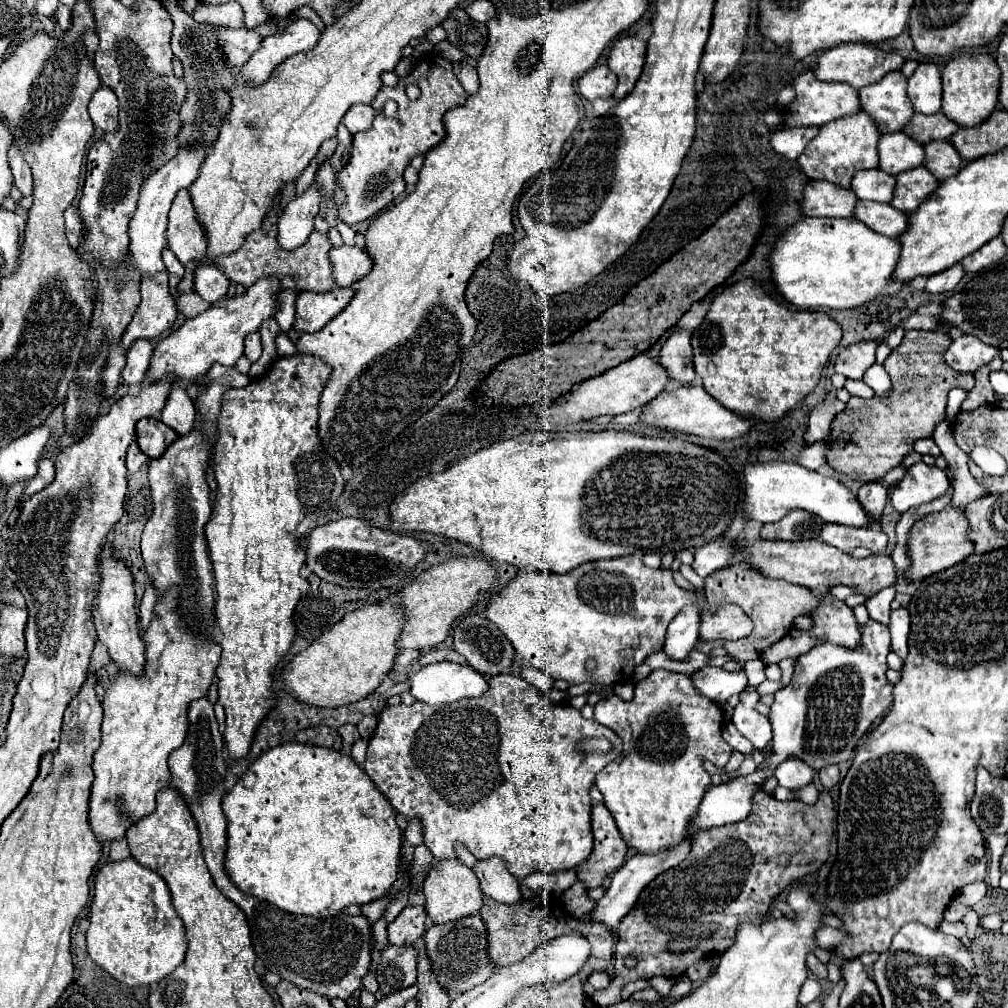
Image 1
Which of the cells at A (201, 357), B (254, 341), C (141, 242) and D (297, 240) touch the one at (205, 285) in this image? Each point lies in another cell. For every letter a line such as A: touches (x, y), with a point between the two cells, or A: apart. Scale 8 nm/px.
A: touches (219, 302)
B: apart
C: apart
D: apart

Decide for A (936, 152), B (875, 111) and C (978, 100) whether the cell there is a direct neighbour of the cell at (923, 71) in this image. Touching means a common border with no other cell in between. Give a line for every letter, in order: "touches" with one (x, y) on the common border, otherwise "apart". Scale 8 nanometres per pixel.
A: apart
B: touches (908, 96)
C: touches (941, 88)

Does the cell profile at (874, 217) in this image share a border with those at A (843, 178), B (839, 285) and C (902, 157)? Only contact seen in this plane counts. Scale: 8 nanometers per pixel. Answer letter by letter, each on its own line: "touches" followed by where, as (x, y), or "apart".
A: apart
B: touches (874, 230)
C: apart

